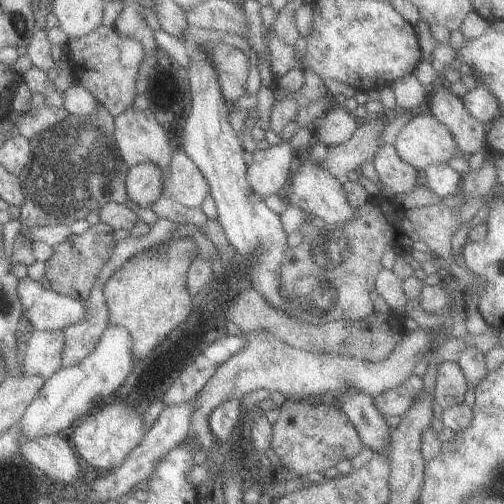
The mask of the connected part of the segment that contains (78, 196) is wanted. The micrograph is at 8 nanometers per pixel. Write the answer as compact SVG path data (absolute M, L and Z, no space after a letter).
M98 103L92 114L80 116L68 113L68 118L64 118L58 126L52 126L29 140L32 150L30 162L20 174L21 188L26 198L18 216L22 236L30 238L29 230L33 226L74 224L76 220L86 219L90 212L99 211L107 202L126 203L125 180L129 166L119 154L114 131L115 118L112 118L112 115Z

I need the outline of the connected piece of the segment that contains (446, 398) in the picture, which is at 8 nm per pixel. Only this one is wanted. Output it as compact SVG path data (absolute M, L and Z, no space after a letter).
M439 361L433 397L442 409L462 403L469 388L466 376L457 362Z

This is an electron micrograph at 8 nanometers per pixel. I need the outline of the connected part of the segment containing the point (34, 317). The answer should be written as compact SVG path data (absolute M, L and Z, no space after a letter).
M28 277L18 280L16 292L22 314L29 319L33 329L63 330L80 322L86 314L85 301L72 298L71 293L58 294Z

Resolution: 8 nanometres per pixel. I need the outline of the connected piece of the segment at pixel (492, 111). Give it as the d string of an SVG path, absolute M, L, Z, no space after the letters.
M482 84L468 89L461 100L466 112L486 126L502 112L498 99Z

